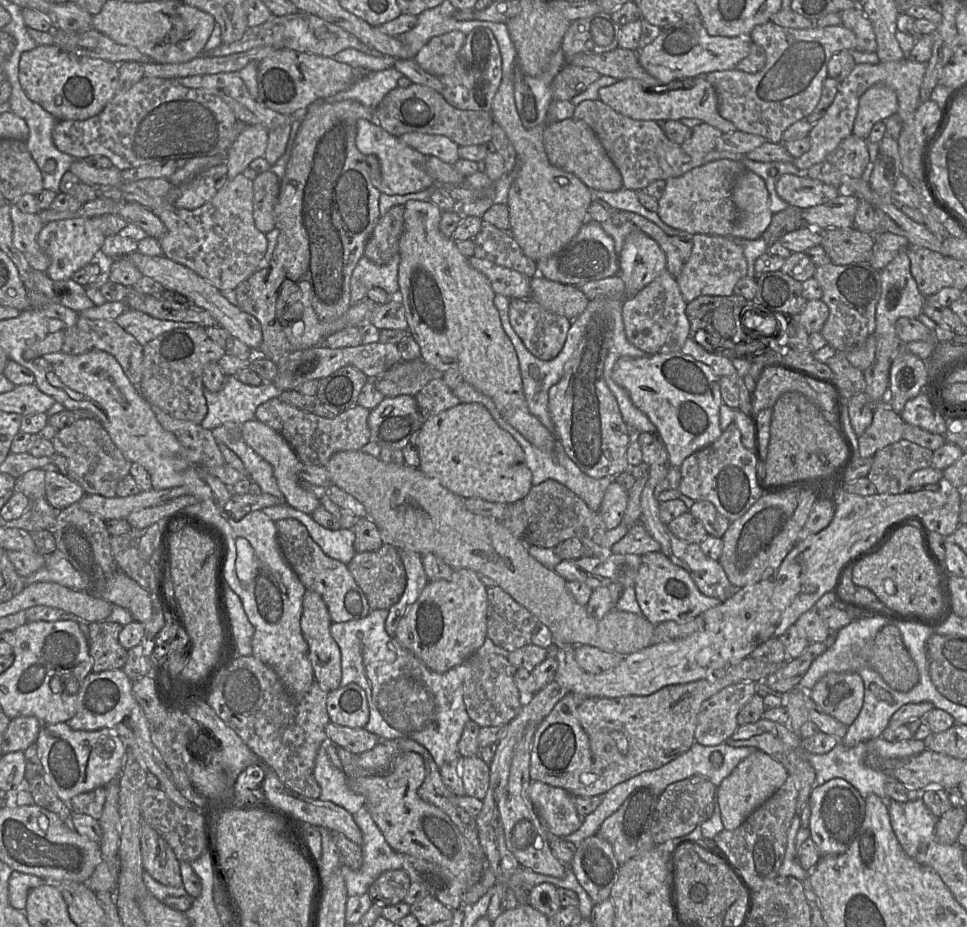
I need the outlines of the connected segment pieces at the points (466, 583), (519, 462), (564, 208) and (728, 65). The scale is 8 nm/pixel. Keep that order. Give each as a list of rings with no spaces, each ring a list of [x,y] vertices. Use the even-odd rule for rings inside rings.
[[[455,569],[449,579],[429,580],[401,618],[395,638],[432,671],[442,673],[464,663],[487,638],[487,589],[482,578],[469,569]]]
[[[459,403],[425,420],[418,434],[417,446],[420,471],[463,498],[477,497],[489,502],[509,504],[524,499],[532,487],[532,473],[526,464],[523,449],[480,403]]]
[[[502,78],[490,110],[516,151],[519,171],[511,183],[507,205],[512,237],[523,253],[537,262],[565,247],[588,220],[587,209],[593,200],[592,190],[575,175],[553,166],[547,157],[543,133],[548,123],[525,128],[516,109],[514,81]]]
[[[691,16],[672,27],[663,27],[650,44],[638,49],[638,60],[644,70],[662,84],[673,80],[707,75],[710,72],[735,69],[750,53],[749,37],[711,36],[701,16]]]

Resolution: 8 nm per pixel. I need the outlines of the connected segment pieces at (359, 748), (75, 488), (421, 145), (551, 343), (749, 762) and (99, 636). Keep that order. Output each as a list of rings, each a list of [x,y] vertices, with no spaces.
[[[329,722],[325,728],[329,743],[358,755],[372,749],[380,738],[365,728],[351,728]]]
[[[45,472],[45,498],[56,510],[79,502],[85,494],[84,489],[68,476],[60,472]]]
[[[410,132],[401,135],[399,138],[403,143],[425,156],[434,156],[452,165],[459,159],[459,146],[445,136]]]
[[[510,298],[509,321],[527,350],[543,361],[560,353],[571,325],[568,318],[547,311],[531,298]]]
[[[757,749],[747,756],[717,787],[724,828],[737,829],[754,810],[786,782],[788,775],[788,771],[780,762],[761,750]]]
[[[91,622],[88,624],[90,655],[95,673],[122,669],[127,662],[128,650],[119,642],[124,626],[115,622]]]

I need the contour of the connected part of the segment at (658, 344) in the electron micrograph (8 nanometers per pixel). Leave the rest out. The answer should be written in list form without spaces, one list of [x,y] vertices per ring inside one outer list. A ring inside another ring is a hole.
[[[666,269],[651,283],[633,297],[627,297],[622,303],[622,318],[627,340],[647,355],[681,351],[689,336],[689,321],[686,316],[687,303],[682,297],[676,279]]]

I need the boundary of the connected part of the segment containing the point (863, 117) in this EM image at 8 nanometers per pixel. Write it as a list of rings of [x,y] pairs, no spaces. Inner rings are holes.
[[[875,84],[861,95],[854,120],[852,134],[867,139],[873,125],[884,122],[897,113],[898,100],[895,91],[885,84]]]

